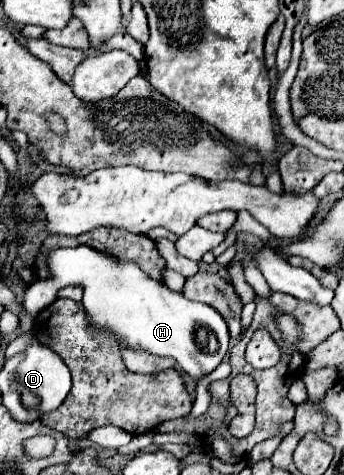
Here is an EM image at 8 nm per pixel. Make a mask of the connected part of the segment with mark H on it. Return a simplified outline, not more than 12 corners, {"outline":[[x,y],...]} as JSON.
{"outline":[[91,247],[47,255],[35,317],[83,285],[95,331],[195,381],[227,355],[221,315]]}

